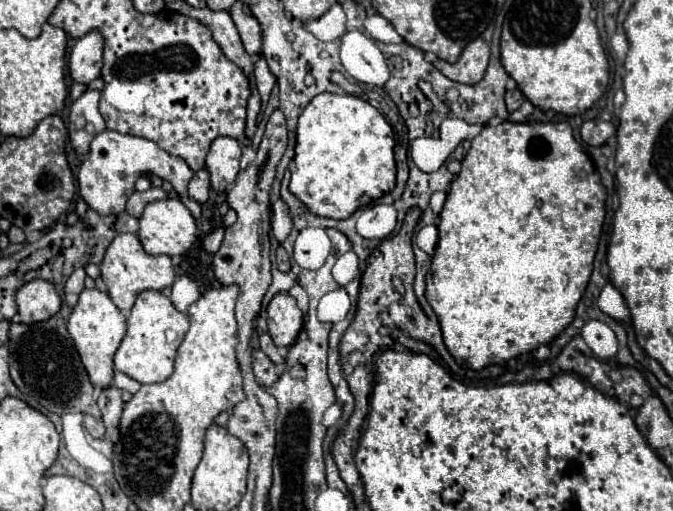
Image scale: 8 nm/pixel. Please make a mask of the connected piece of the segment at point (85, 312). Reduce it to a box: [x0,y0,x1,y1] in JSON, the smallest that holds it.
[68,288,126,388]

